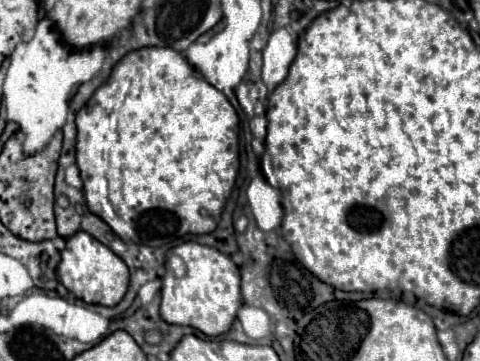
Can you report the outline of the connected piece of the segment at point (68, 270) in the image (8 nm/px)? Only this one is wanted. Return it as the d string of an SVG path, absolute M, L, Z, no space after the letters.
M78 232L66 240L62 260L58 264L60 282L86 304L116 306L128 290L128 266L102 242L86 232Z

